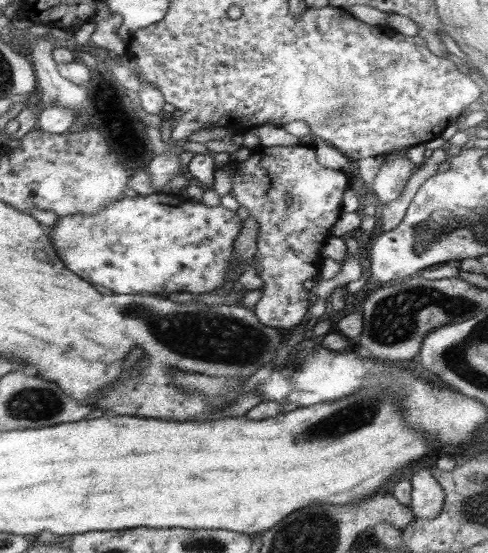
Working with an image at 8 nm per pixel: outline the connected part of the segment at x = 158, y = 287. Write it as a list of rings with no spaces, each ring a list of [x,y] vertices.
[[[156,191],[153,194],[143,196],[137,195],[136,197],[120,197],[113,203],[106,205],[100,209],[99,213],[76,213],[75,215],[61,215],[58,219],[56,226],[50,231],[49,235],[52,237],[52,242],[59,256],[59,259],[67,266],[67,269],[75,275],[82,277],[89,283],[95,283],[111,289],[114,293],[119,294],[137,294],[140,291],[148,291],[151,294],[159,294],[168,296],[173,292],[189,292],[195,293],[208,293],[217,289],[217,287],[228,287],[230,289],[237,287],[237,280],[226,279],[225,274],[229,270],[232,261],[234,261],[234,243],[235,238],[239,235],[242,228],[242,221],[237,213],[229,210],[221,204],[217,207],[207,207],[203,203],[179,201],[173,194],[165,194],[162,191]]]

